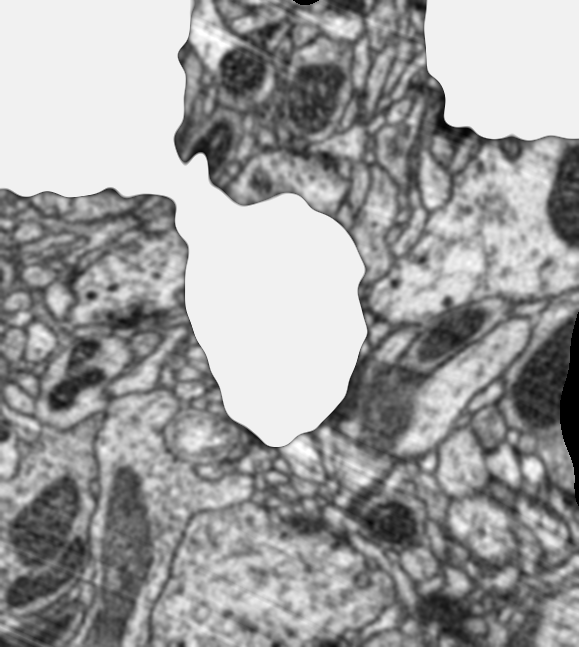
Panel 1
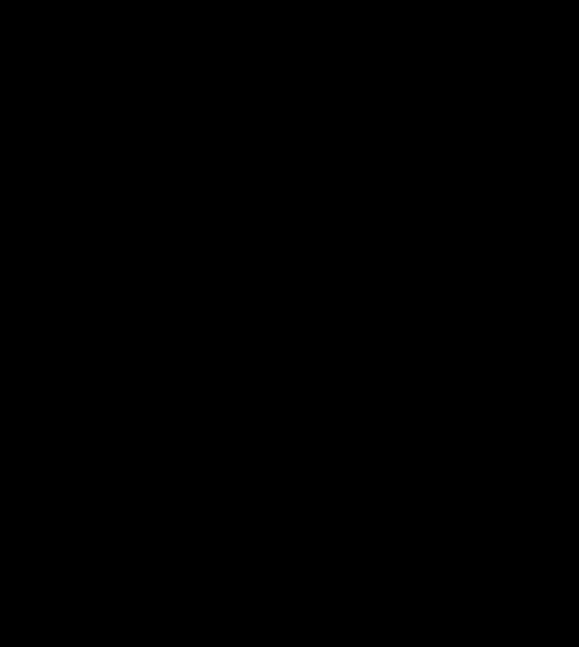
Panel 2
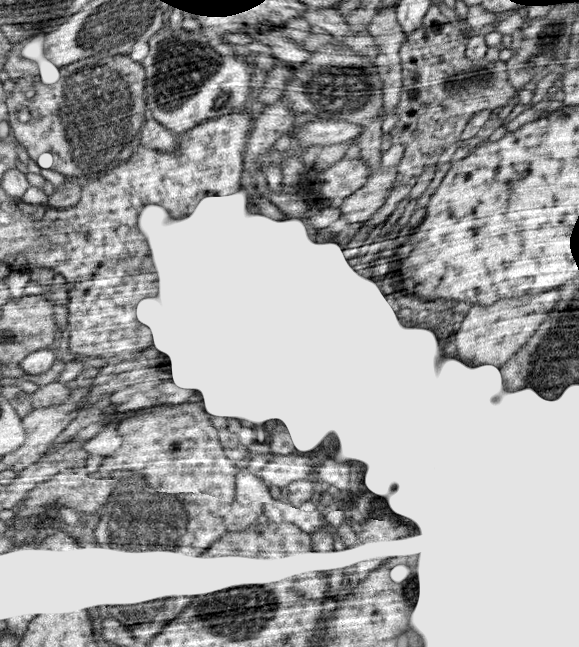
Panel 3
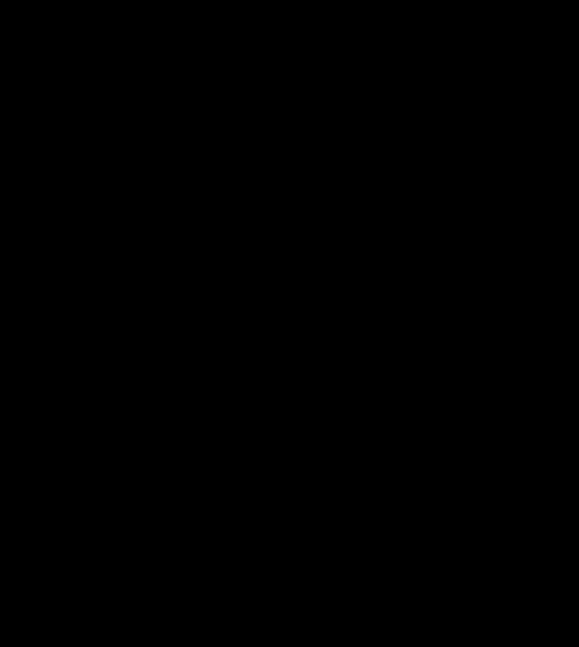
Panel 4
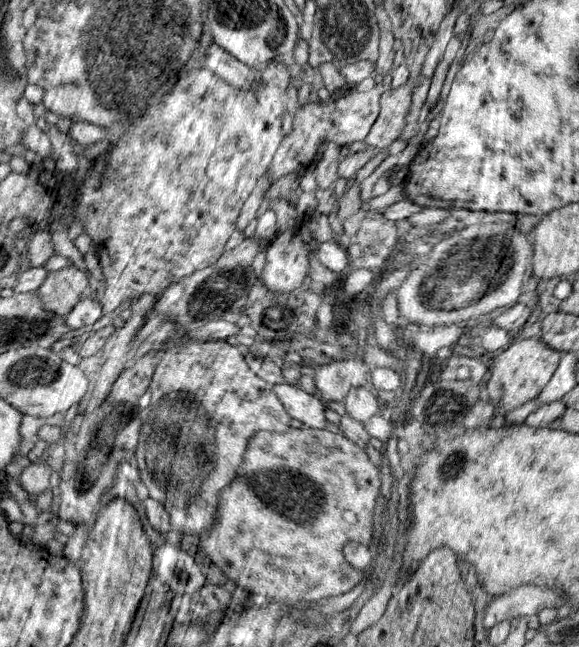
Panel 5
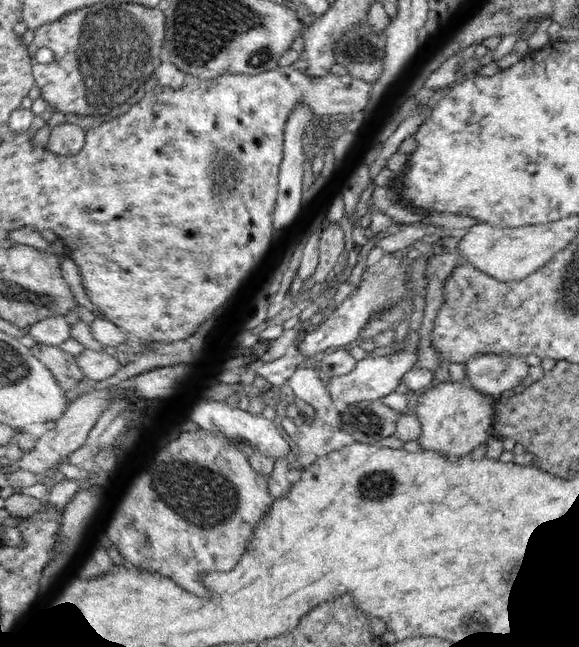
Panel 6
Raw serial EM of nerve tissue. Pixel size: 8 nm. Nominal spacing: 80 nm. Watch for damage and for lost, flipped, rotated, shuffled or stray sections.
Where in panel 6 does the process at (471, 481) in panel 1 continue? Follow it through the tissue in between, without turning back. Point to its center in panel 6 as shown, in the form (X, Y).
(456, 421)

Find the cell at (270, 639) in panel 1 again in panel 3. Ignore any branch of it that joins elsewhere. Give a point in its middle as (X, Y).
(249, 622)

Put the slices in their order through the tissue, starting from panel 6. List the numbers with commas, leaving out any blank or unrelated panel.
6, 3, 5, 1

